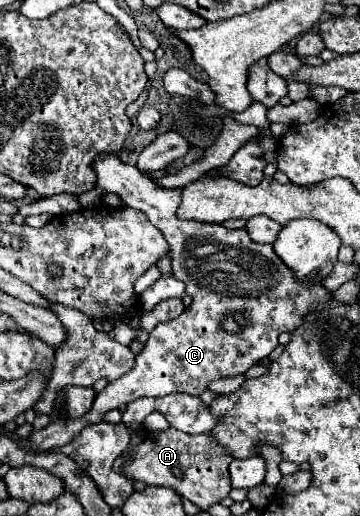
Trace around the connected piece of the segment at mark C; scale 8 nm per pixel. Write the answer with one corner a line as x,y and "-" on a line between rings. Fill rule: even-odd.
103,154
103,158
95,158
95,174
97,174
97,186
93,190
89,190
78,197
79,204
83,208
91,208
98,206
101,200
101,194
107,192
115,192
121,196
121,200
147,214
149,222
155,224
163,236
167,238
169,246
171,246
171,262
173,262
173,274
175,278
179,278
181,282
185,282
187,286
187,294
193,298
193,304
189,308
185,308
185,312
179,318
173,318
171,322
163,322
159,324
151,334
149,340
145,344
145,348
141,350
141,354
137,354
135,358
135,368
125,374
123,378
117,378
115,382
109,382
107,388
95,396
93,408
79,420
51,420
45,428
41,430
33,430
25,440
17,442
19,448
39,454
39,452
47,452
51,448
59,448
67,442
73,442
73,438
87,426
87,424
97,424
103,414
107,410
119,408
127,402
145,398
145,396
167,396
173,392
185,392
191,396
199,396
201,392
207,390
211,380
219,380
219,378
229,378
229,376
237,376
237,374
245,374
253,364
257,364
261,358
267,358
275,348
277,348
277,338
281,332
293,332
301,322
303,322
303,314
307,314
309,310
315,310
319,302
325,302
327,298
331,298
331,292
317,282
315,286
309,286
307,282
295,282
293,272
279,262
277,254
273,252
271,244
257,244
253,242
245,230
227,230
221,224
205,224
205,222
183,222
175,216
175,208
181,202
181,190
165,190
155,186
155,182
145,176
129,164
123,164
119,160
119,154
-
237,310
245,310
249,316
249,324
243,326
241,334
229,334
221,328
221,316
233,316

